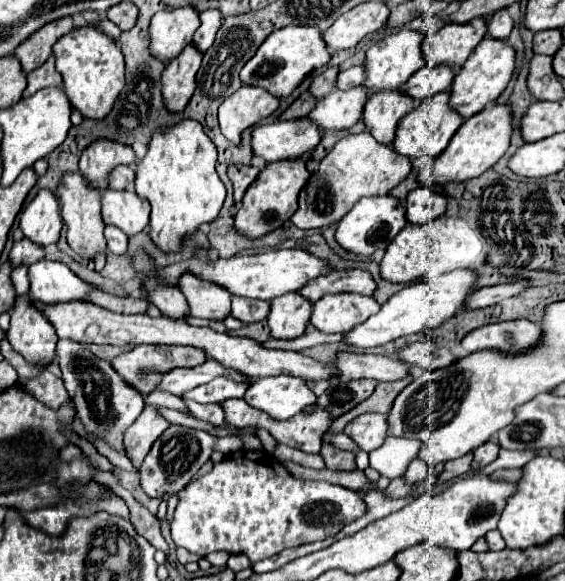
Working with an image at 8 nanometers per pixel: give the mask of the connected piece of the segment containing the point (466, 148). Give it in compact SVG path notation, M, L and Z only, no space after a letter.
M489 105L481 113L467 119L453 135L447 149L433 161L433 165L419 171L419 185L435 187L447 183L463 183L479 177L491 169L507 151L511 139L511 109L509 105Z

